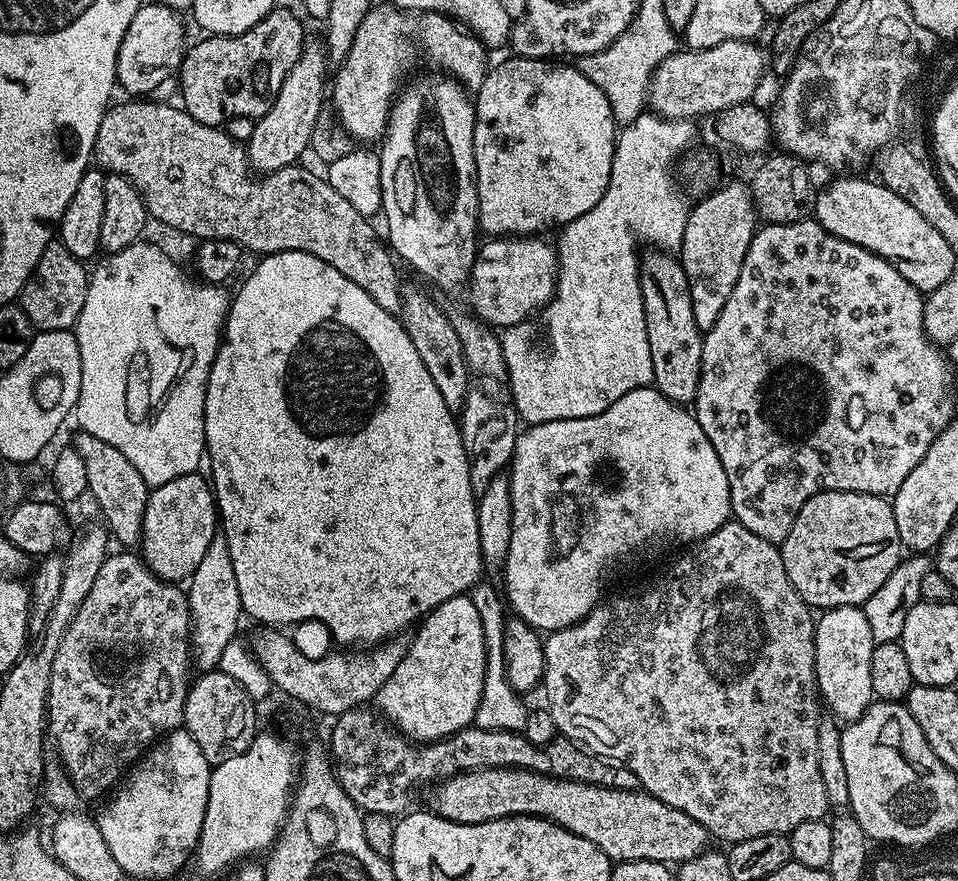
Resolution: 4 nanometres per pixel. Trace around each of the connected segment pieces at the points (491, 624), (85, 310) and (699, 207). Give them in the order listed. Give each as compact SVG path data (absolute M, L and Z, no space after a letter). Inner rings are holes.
M478 582L470 589L474 606L478 606L478 618L482 618L482 634L486 642L486 676L482 682L482 698L478 702L474 724L482 730L523 733L529 709L524 708L523 702L520 701L523 700L521 693L512 689L506 674L506 658L504 657L504 625L506 623L504 608L506 612L506 606L498 588L496 593L494 585L484 583Z
M137 242L126 246L126 250L105 255L104 261L95 269L91 269L86 290L86 302L82 306L82 314L76 319L76 345L82 354L82 390L78 394L78 402L74 409L74 420L77 420L79 431L90 434L94 438L102 438L109 446L114 446L130 461L134 470L142 474L149 489L156 489L163 483L171 482L182 475L195 473L206 456L204 447L204 403L206 402L206 386L216 351L220 349L224 321L228 319L230 292L219 284L197 282L191 275L187 276L162 249L156 244Z
M736 180L722 184L699 197L696 205L691 205L678 251L678 259L686 270L686 282L690 286L694 322L698 322L701 333L709 332L714 322L718 322L718 314L722 314L722 306L726 306L734 290L734 282L738 282L738 274L742 274L746 250L750 250L750 242L758 227L751 187Z

